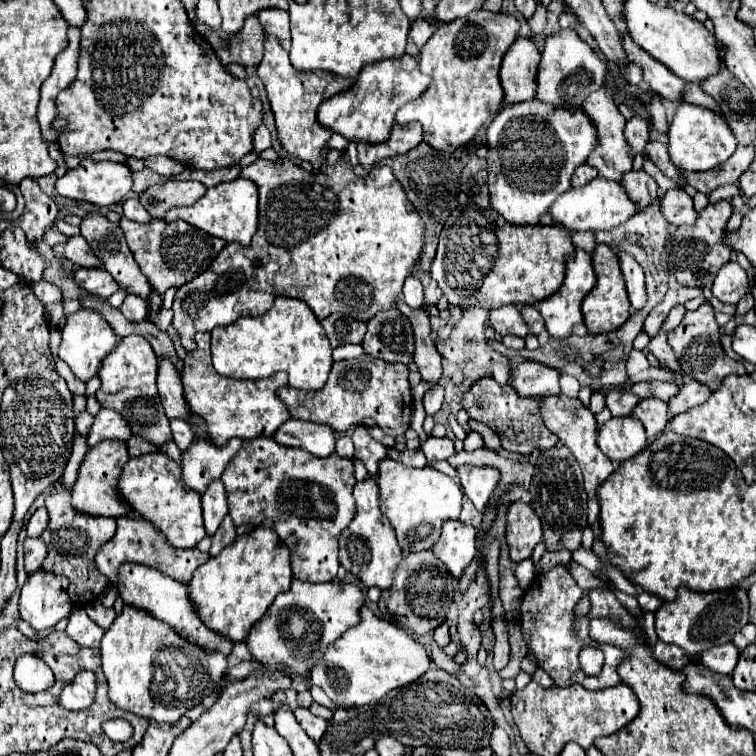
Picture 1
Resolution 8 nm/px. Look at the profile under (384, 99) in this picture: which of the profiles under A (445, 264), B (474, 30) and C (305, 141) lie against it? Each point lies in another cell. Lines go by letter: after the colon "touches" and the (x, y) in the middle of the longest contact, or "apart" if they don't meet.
A: apart
B: touches (421, 93)
C: touches (327, 99)

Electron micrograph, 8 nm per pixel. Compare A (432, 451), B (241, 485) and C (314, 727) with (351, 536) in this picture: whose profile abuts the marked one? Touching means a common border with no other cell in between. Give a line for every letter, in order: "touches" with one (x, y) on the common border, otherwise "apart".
A: apart
B: touches (347, 525)
C: apart

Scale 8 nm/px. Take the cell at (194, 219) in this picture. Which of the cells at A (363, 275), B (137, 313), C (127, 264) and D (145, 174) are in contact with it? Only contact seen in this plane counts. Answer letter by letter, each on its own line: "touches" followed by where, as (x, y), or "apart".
A: touches (257, 210)
B: apart
C: apart
D: apart

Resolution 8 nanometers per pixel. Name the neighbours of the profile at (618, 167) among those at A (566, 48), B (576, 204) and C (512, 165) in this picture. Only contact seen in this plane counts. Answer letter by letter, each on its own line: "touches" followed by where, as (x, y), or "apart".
A: touches (590, 94)
B: touches (609, 179)
C: touches (594, 129)

